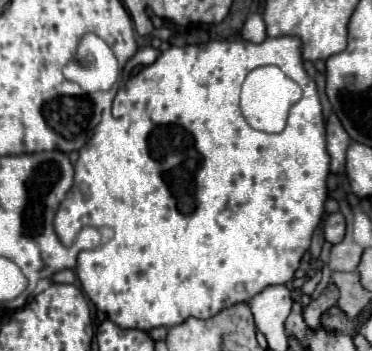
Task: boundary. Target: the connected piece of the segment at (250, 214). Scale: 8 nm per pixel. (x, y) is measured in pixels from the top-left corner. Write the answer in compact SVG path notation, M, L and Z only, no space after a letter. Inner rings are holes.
M268 37L262 43L252 43L243 39L222 39L210 41L204 45L170 47L168 51L160 53L152 65L144 67L136 77L126 81L126 85L116 95L112 115L114 119L120 119L120 127L102 129L98 125L92 139L80 149L80 157L74 164L74 185L70 193L66 195L66 199L62 201L54 219L54 229L66 247L72 246L79 237L82 237L82 241L92 241L92 249L84 249L78 253L78 265L75 267L75 272L83 293L92 299L92 303L99 311L104 311L108 315L110 321L114 321L122 329L142 329L142 331L150 331L154 327L174 327L186 321L188 317L196 317L196 319L214 317L230 305L250 301L264 287L288 283L294 279L294 271L300 265L300 257L308 251L312 233L324 215L324 201L328 198L326 182L328 167L330 167L328 151L326 151L326 127L324 127L324 117L322 117L322 105L318 99L316 83L308 77L304 69L302 41L298 37L276 37L276 39ZM260 65L278 65L304 91L302 99L290 107L286 129L282 129L282 133L276 133L276 135L252 129L242 117L242 111L238 105L242 81L252 69ZM188 159L190 163L196 163L194 169L190 171L196 171L198 207L194 213L184 215L184 213L178 213L176 197L170 193L170 187L164 181L164 173L170 171L174 163L180 163L180 161L184 163ZM85 186L89 188L88 194L84 190Z

